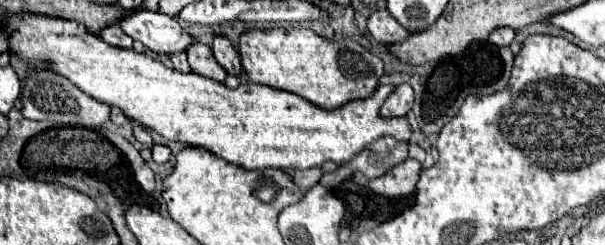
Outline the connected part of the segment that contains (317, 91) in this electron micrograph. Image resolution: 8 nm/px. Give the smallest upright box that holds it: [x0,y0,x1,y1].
[238,28,382,110]

